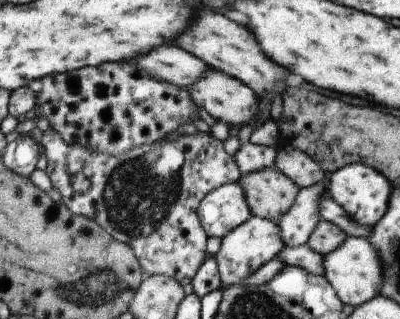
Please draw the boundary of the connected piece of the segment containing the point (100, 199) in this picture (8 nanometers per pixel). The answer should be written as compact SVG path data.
M48 128L41 132L39 145L46 157L44 173L49 177L51 188L59 192L63 206L71 214L86 216L94 220L103 230L107 231L111 238L127 244L134 252L144 275L170 276L181 286L185 286L191 282L193 275L208 255L205 252L208 236L203 232L199 218L197 218L197 207L201 198L219 186L238 182L242 174L233 158L223 149L222 142L209 133L198 133L192 136L173 132L164 140L178 144L184 158L181 176L173 182L171 192L167 190L165 182L153 182L155 186L145 186L143 154L149 152L149 144L131 148L119 156L109 156L101 152L91 152L81 146L67 146L55 130Z

